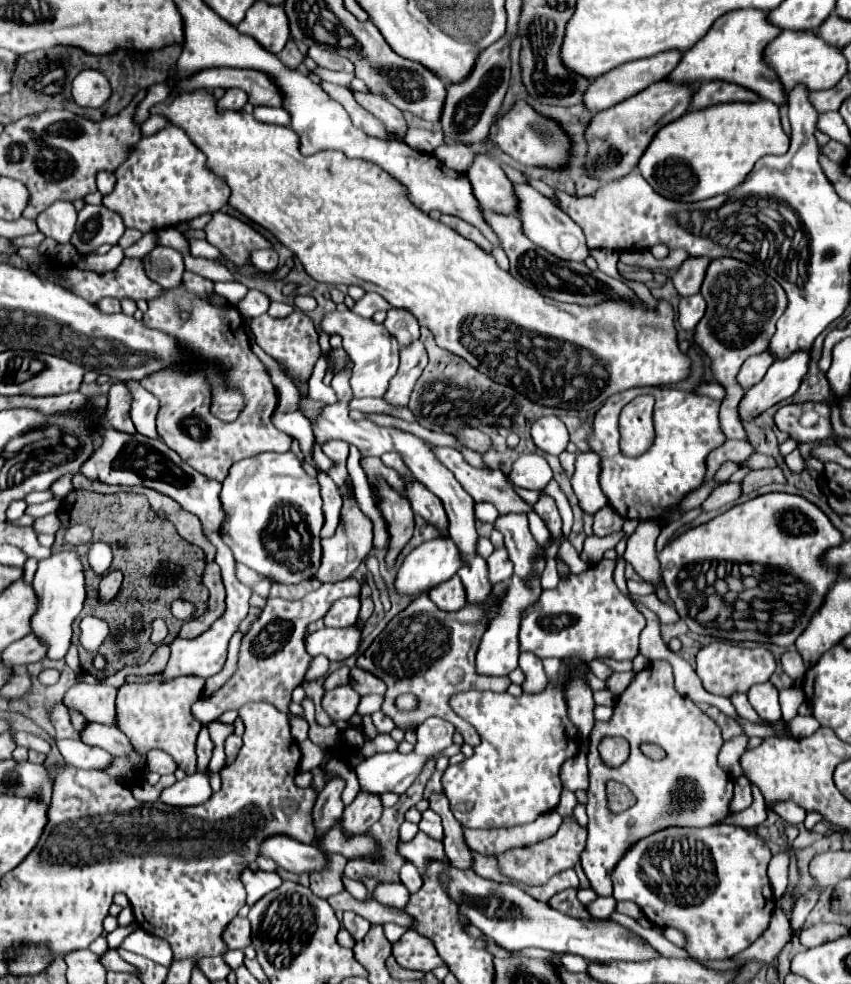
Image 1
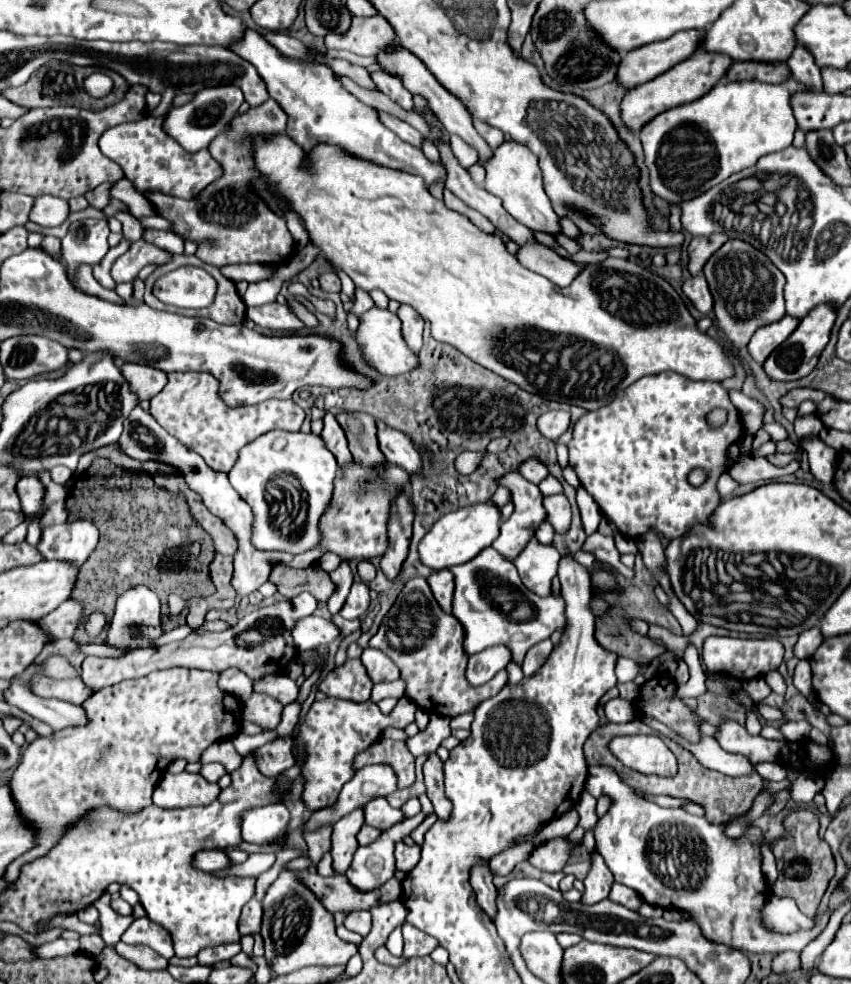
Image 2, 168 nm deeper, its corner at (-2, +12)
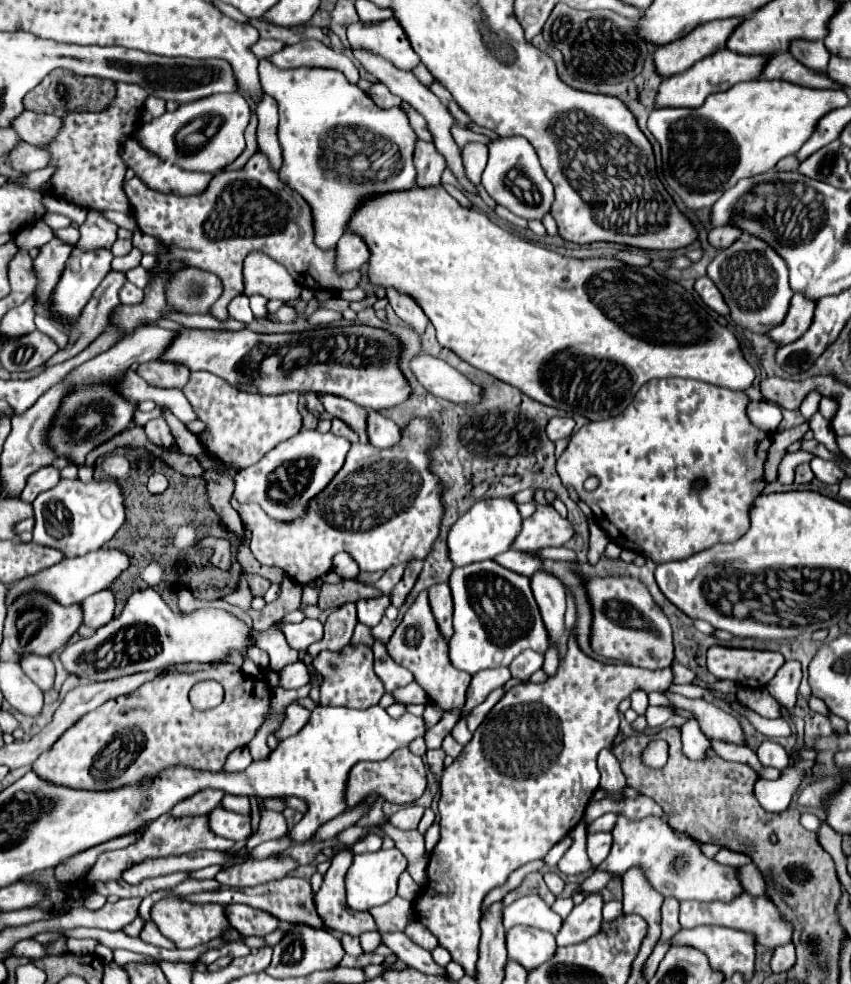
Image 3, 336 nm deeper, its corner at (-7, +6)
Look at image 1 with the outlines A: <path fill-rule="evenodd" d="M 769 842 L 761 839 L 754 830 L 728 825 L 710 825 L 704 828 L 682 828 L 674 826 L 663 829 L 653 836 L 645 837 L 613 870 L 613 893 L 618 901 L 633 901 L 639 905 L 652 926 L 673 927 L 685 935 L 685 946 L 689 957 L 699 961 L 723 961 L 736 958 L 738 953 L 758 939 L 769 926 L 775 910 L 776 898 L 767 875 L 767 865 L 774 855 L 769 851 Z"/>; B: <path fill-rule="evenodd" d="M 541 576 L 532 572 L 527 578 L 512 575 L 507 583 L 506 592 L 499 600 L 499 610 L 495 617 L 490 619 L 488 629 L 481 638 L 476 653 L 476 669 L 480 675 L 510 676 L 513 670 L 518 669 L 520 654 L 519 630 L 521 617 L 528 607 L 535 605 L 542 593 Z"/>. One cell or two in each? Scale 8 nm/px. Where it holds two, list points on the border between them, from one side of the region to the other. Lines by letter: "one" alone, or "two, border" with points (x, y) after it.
A: one
B: one

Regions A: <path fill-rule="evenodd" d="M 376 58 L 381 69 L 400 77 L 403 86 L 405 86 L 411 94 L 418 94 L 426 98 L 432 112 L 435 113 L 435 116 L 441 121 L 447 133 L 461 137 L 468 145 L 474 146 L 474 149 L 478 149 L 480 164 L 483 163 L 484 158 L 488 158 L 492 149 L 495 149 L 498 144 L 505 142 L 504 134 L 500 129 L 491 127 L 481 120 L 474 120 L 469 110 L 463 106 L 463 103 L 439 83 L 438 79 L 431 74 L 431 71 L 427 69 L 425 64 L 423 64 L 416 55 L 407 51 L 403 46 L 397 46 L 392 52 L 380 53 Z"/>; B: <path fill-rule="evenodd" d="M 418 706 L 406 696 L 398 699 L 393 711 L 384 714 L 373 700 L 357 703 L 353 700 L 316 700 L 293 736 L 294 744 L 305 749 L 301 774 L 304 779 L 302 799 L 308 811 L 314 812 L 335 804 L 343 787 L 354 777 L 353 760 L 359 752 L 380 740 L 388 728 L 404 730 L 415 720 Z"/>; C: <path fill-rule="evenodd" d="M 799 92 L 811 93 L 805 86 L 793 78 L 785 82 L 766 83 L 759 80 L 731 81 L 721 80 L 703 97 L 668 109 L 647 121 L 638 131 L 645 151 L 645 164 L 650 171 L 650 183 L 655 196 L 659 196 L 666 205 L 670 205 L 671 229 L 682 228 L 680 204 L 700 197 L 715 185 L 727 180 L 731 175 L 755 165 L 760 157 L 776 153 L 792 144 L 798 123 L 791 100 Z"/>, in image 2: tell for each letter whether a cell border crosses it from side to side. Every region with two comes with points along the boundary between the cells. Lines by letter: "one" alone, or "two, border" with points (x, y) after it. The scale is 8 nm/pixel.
A: two, border (473, 119), (471, 122), (474, 129), (491, 149)
B: one
C: one

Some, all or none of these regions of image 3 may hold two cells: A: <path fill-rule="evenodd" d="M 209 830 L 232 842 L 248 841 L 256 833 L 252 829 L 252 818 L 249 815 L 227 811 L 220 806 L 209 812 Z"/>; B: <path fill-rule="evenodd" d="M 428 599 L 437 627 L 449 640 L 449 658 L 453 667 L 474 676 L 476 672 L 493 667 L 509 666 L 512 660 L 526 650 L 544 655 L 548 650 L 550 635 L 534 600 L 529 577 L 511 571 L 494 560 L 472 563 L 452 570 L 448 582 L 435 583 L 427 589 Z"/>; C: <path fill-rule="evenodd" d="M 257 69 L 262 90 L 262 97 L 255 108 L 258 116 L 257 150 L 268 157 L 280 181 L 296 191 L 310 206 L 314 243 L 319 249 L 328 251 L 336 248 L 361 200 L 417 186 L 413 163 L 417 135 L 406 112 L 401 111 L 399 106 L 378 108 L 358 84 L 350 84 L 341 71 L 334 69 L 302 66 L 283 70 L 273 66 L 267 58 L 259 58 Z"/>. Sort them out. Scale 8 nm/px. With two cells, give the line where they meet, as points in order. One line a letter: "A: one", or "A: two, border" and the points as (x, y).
A: one
B: two, border (448, 582), (452, 597), (453, 628), (451, 637), (448, 639)
C: two, border (262, 92), (266, 92), (275, 101), (278, 108), (276, 133), (282, 157), (279, 173)

